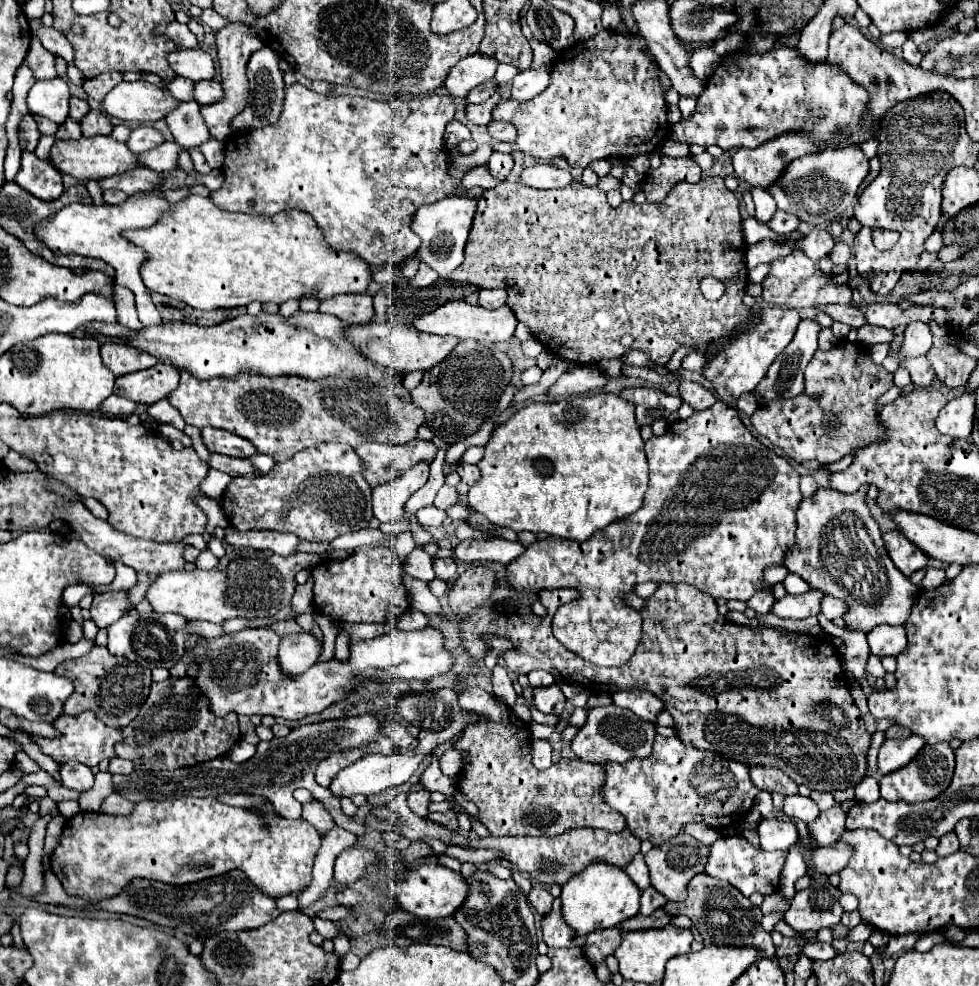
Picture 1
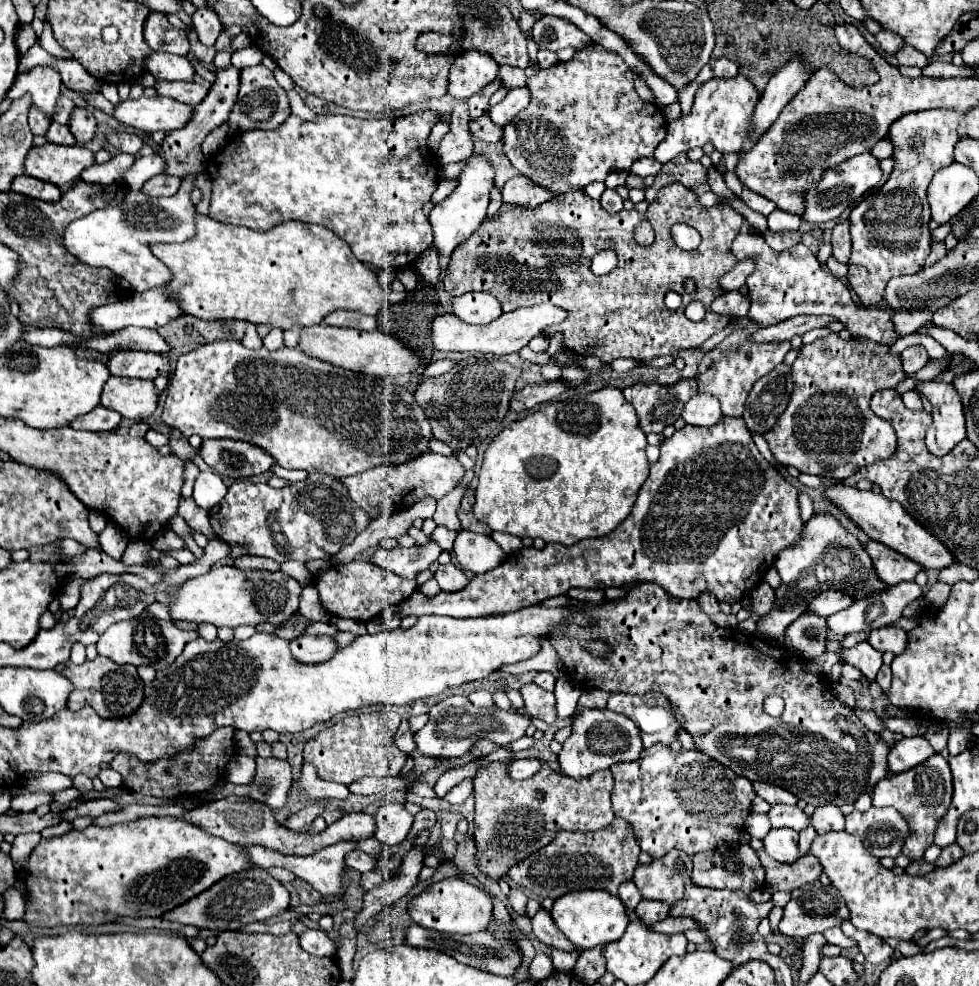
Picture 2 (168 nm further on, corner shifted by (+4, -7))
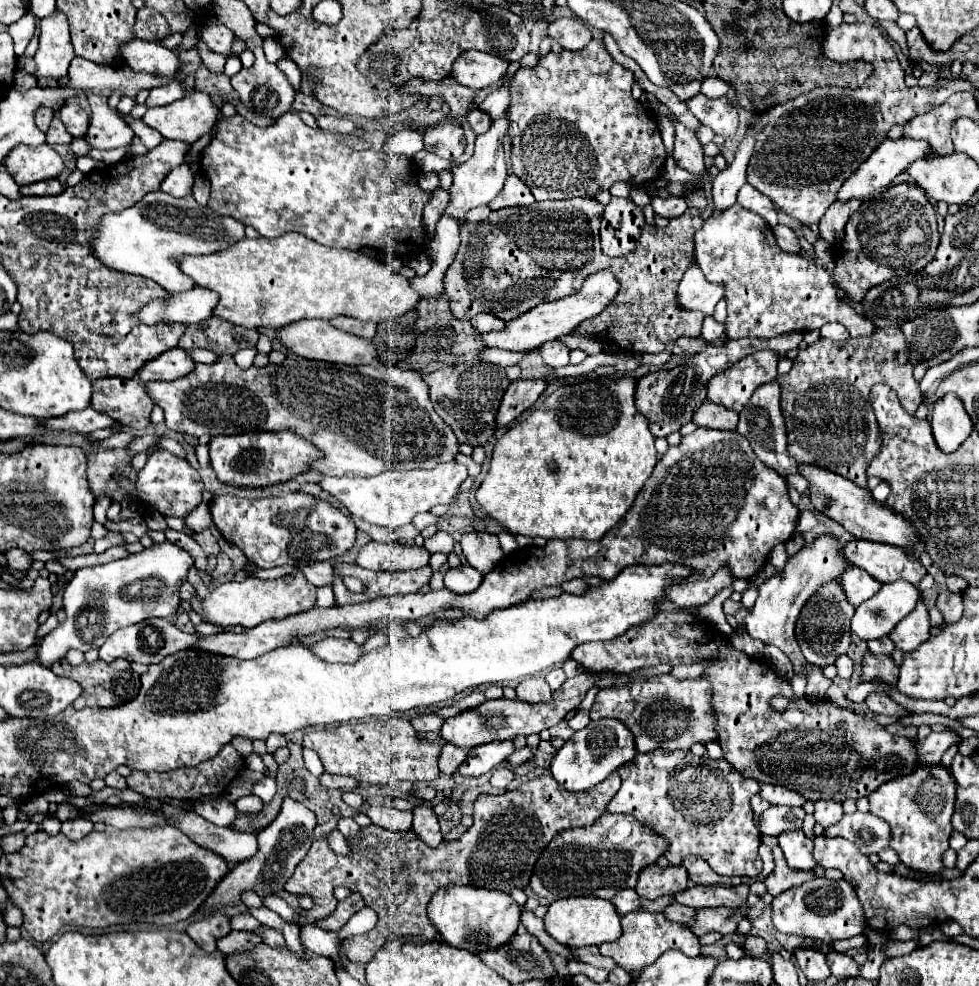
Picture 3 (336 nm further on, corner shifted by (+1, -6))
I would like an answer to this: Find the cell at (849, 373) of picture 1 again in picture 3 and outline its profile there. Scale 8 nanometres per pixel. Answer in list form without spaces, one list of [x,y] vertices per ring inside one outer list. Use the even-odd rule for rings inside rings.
[[[883,327],[877,329],[869,337],[833,341],[833,339],[817,339],[793,361],[793,369],[787,375],[777,375],[781,385],[781,409],[787,425],[787,453],[803,465],[817,465],[821,469],[835,471],[859,487],[867,487],[867,467],[873,457],[883,447],[883,433],[879,433],[879,425],[875,421],[873,409],[869,407],[869,391],[877,383],[885,383],[897,391],[903,409],[909,409],[911,415],[923,401],[923,393],[919,391],[919,383],[913,377],[913,365],[907,361],[907,341],[899,327]]]

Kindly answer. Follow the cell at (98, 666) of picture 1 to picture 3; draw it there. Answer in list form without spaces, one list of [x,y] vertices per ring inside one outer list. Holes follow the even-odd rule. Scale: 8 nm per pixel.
[[[61,659],[57,661],[55,665],[51,665],[51,671],[55,675],[61,675],[61,677],[71,677],[75,679],[83,693],[81,697],[73,703],[75,709],[83,709],[83,707],[119,707],[119,705],[125,705],[129,701],[133,701],[141,689],[141,681],[139,681],[139,675],[131,669],[131,663],[129,661],[111,661],[111,663],[105,663],[101,659],[93,661],[93,663],[81,663],[77,667],[73,667],[71,663],[67,663],[67,659]]]

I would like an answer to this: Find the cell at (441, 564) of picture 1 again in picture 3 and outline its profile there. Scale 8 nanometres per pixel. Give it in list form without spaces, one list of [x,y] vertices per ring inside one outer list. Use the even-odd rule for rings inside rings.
[[[469,565],[451,567],[445,573],[445,587],[451,589],[453,593],[471,593],[481,585],[481,581],[483,581],[483,575]]]

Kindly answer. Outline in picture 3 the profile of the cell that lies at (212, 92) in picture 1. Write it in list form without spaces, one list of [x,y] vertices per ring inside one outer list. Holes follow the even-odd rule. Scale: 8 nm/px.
[[[173,81],[173,83],[167,83],[167,85],[155,87],[147,97],[147,107],[173,103],[177,99],[183,99],[183,95],[185,95],[185,83],[183,81]]]

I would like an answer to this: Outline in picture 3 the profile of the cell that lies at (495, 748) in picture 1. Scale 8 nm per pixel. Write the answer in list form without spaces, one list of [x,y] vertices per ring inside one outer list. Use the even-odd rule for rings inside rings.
[[[551,773],[529,779],[519,785],[515,791],[501,795],[481,793],[475,801],[475,823],[471,829],[455,843],[443,841],[439,847],[425,845],[415,833],[393,833],[389,829],[369,825],[363,829],[361,841],[353,841],[353,855],[341,857],[329,847],[329,833],[321,833],[313,839],[305,859],[297,865],[291,879],[285,883],[285,891],[297,895],[311,895],[315,901],[313,911],[305,911],[301,917],[303,923],[323,919],[325,913],[331,915],[335,905],[333,889],[335,885],[345,885],[351,891],[359,891],[365,899],[365,905],[375,909],[379,915],[377,925],[365,935],[347,937],[343,947],[347,957],[357,963],[369,963],[373,955],[387,943],[387,937],[421,937],[425,941],[435,939],[437,931],[427,919],[425,907],[433,893],[449,883],[459,885],[477,885],[487,889],[497,889],[511,893],[515,887],[525,887],[529,883],[535,861],[549,841],[563,829],[589,827],[601,817],[607,809],[607,803],[621,787],[619,773],[611,773],[607,781],[587,789],[583,793],[571,793],[563,789]]]

